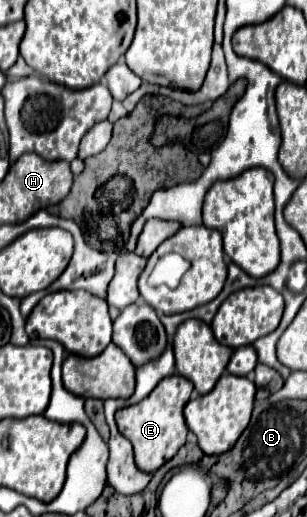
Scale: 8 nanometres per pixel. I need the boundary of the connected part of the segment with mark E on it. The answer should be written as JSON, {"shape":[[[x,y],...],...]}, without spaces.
{"shape":[[[170,376],[158,382],[158,386],[138,404],[126,406],[116,412],[116,424],[122,436],[126,436],[134,446],[134,460],[142,472],[156,472],[164,462],[168,462],[178,448],[186,442],[188,426],[184,422],[184,406],[190,400],[194,386],[184,376]]]}

